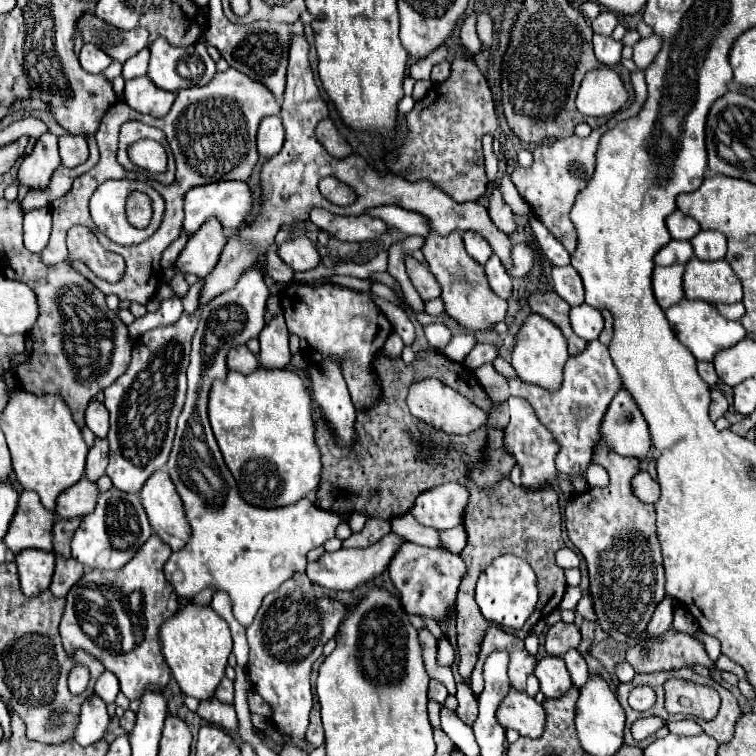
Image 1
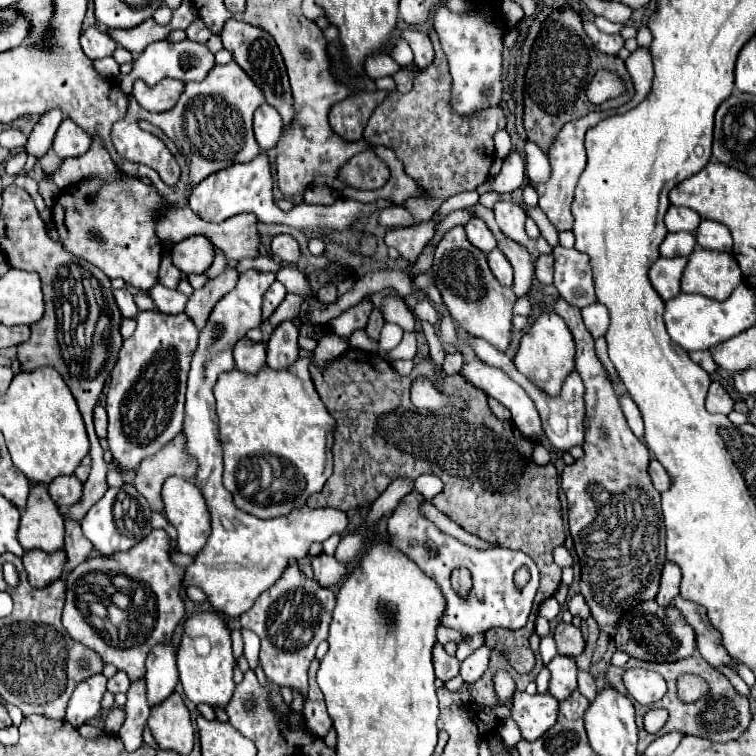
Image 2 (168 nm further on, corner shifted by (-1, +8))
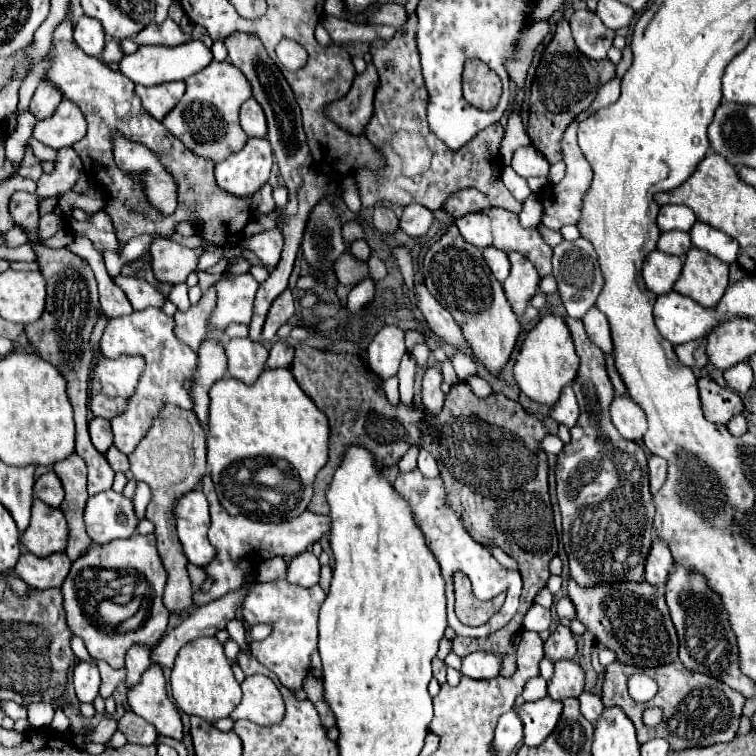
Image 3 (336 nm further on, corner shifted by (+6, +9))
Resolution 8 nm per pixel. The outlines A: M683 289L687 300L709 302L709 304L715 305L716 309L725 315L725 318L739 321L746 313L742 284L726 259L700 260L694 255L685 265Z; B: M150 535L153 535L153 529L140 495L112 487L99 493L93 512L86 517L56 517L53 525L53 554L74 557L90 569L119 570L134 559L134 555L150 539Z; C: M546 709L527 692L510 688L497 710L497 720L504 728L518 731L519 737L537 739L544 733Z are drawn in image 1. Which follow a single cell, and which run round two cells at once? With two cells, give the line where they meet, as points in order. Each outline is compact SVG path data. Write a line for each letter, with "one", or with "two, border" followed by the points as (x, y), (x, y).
A: two, border (742, 301), (731, 304), (720, 302), (714, 304)
B: two, border (83, 517), (72, 536), (70, 543), (71, 556)
C: one

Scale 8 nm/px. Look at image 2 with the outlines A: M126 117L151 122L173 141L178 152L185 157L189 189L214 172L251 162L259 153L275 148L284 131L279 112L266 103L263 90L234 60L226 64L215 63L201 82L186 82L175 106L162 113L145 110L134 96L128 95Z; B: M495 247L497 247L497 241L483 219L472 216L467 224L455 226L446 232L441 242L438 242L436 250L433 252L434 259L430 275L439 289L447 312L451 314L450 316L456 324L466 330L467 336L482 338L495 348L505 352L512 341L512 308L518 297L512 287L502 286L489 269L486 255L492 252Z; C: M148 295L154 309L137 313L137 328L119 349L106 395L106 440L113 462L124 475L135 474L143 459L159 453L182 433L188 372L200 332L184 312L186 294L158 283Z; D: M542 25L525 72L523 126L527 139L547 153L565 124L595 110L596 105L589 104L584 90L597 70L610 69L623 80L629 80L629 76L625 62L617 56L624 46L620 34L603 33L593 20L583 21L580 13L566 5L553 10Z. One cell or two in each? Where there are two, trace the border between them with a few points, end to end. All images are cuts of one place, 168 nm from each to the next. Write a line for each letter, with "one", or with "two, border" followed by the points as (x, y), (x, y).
A: two, border (265, 103), (253, 113), (252, 120), (253, 135), (261, 151)
B: two, border (464, 225), (468, 241), (486, 254)
C: two, border (154, 309), (170, 314), (183, 311)
D: two, border (583, 21), (584, 32), (593, 45), (603, 53), (616, 55)

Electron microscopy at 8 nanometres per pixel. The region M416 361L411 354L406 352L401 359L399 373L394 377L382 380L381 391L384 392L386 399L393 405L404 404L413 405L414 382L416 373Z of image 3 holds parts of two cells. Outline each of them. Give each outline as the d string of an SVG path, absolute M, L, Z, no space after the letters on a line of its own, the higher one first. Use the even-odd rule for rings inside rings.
M406 352L403 355L403 359L401 359L400 366L399 366L399 373L397 374L398 380L400 380L400 400L401 404L406 406L413 405L413 397L414 397L414 382L416 373L416 361L411 354Z
M397 375L394 377L388 377L386 380L382 380L380 385L381 391L383 391L385 397L387 397L386 399L393 405L398 405L401 403L399 389L400 380L398 380L397 377Z

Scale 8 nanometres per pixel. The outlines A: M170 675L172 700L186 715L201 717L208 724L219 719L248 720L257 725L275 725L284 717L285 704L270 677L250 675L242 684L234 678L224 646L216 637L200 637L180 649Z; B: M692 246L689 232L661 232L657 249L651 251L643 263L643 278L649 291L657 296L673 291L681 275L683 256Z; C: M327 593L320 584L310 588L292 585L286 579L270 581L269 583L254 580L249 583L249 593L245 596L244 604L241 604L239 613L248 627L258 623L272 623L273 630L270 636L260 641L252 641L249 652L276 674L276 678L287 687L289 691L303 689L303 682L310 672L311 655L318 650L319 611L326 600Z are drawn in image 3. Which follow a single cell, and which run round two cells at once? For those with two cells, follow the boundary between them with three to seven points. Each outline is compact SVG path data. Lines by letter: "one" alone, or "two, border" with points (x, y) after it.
A: two, border (241, 684), (239, 686), (242, 691), (241, 699), (231, 711), (229, 717)
B: two, border (657, 248), (670, 254), (682, 258)
C: one

